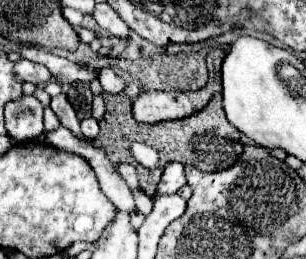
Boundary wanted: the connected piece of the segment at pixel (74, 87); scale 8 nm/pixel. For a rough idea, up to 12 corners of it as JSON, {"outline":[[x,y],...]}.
{"outline":[[85,82],[71,84],[67,98],[79,120],[91,118],[93,92]]}

